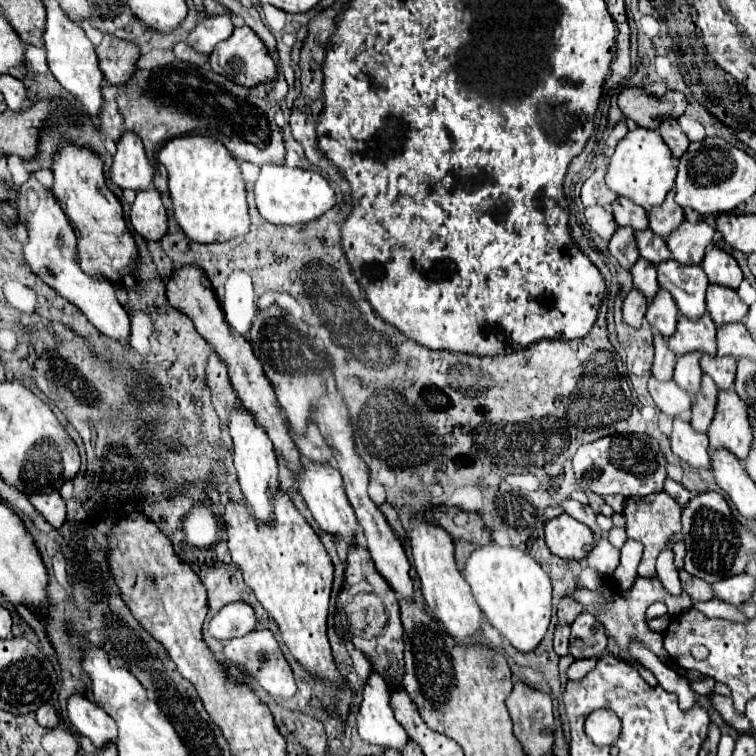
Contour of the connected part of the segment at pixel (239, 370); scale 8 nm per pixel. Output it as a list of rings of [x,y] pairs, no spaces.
[[[182,266],[178,270],[172,270],[172,274],[166,280],[166,296],[168,296],[168,302],[176,310],[184,312],[194,322],[200,336],[204,336],[208,340],[208,344],[214,348],[214,352],[228,364],[228,374],[230,374],[234,392],[238,394],[242,406],[248,412],[254,412],[254,420],[258,420],[258,424],[262,424],[266,428],[266,434],[270,436],[270,440],[274,444],[278,462],[282,466],[286,466],[292,476],[298,474],[300,472],[300,452],[298,452],[298,448],[294,446],[294,442],[290,438],[288,422],[286,422],[286,416],[284,416],[284,412],[282,412],[282,408],[280,408],[280,404],[276,400],[272,384],[266,378],[260,360],[254,356],[252,346],[244,340],[242,334],[234,332],[232,326],[228,324],[226,316],[222,312],[222,306],[214,298],[210,280],[206,278],[204,270],[198,268],[198,266]]]

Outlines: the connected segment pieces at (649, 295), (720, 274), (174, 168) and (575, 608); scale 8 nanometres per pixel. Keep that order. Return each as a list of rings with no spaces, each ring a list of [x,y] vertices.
[[[638,260],[632,266],[632,278],[634,278],[634,288],[640,290],[648,302],[654,300],[654,296],[658,294],[658,282],[656,282],[656,266],[646,262],[646,260]]]
[[[716,246],[706,252],[702,268],[704,268],[710,284],[738,290],[738,286],[742,282],[742,270],[736,264],[736,260],[728,252],[724,252]]]
[[[204,136],[172,138],[158,152],[158,160],[168,170],[168,188],[174,204],[174,220],[180,230],[198,244],[226,242],[242,236],[250,228],[246,190],[240,168],[232,154],[218,140]]]
[[[564,596],[558,604],[558,620],[566,622],[566,624],[572,624],[578,618],[578,614],[582,614],[582,610],[584,610],[582,604],[574,602],[570,596]]]

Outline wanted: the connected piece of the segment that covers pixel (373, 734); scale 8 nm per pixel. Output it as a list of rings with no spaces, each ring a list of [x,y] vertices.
[[[376,672],[370,674],[364,686],[364,700],[360,704],[356,722],[358,734],[364,742],[382,748],[394,748],[396,752],[402,752],[404,744],[408,744],[408,736],[394,718],[390,706],[390,688]]]

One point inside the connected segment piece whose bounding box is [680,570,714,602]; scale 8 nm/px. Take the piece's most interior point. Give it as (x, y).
(697, 589)

